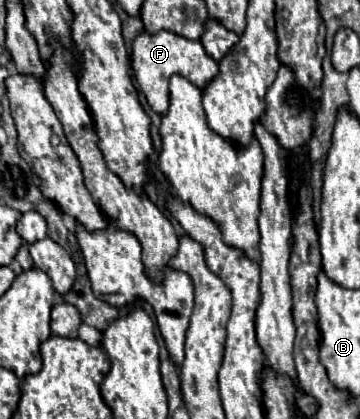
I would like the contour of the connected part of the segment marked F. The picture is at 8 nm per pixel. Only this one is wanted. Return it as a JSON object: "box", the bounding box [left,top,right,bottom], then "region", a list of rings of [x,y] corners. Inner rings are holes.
{"box":[131,30,219,116],"region":[[[161,30],[157,34],[141,32],[133,44],[131,66],[133,66],[135,80],[139,84],[139,90],[145,94],[149,106],[159,116],[167,114],[167,110],[169,110],[169,78],[173,74],[187,78],[191,84],[195,84],[201,90],[219,74],[219,64],[205,54],[205,50],[199,42],[191,42],[183,36],[177,36],[167,30]]]}

